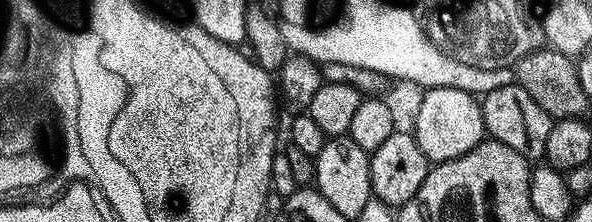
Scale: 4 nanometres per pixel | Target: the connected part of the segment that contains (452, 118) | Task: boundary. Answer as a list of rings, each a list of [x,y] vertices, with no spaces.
[[[428,89],[423,106],[419,106],[411,135],[417,140],[419,150],[423,150],[431,162],[454,160],[467,154],[487,136],[478,97],[459,89]]]

